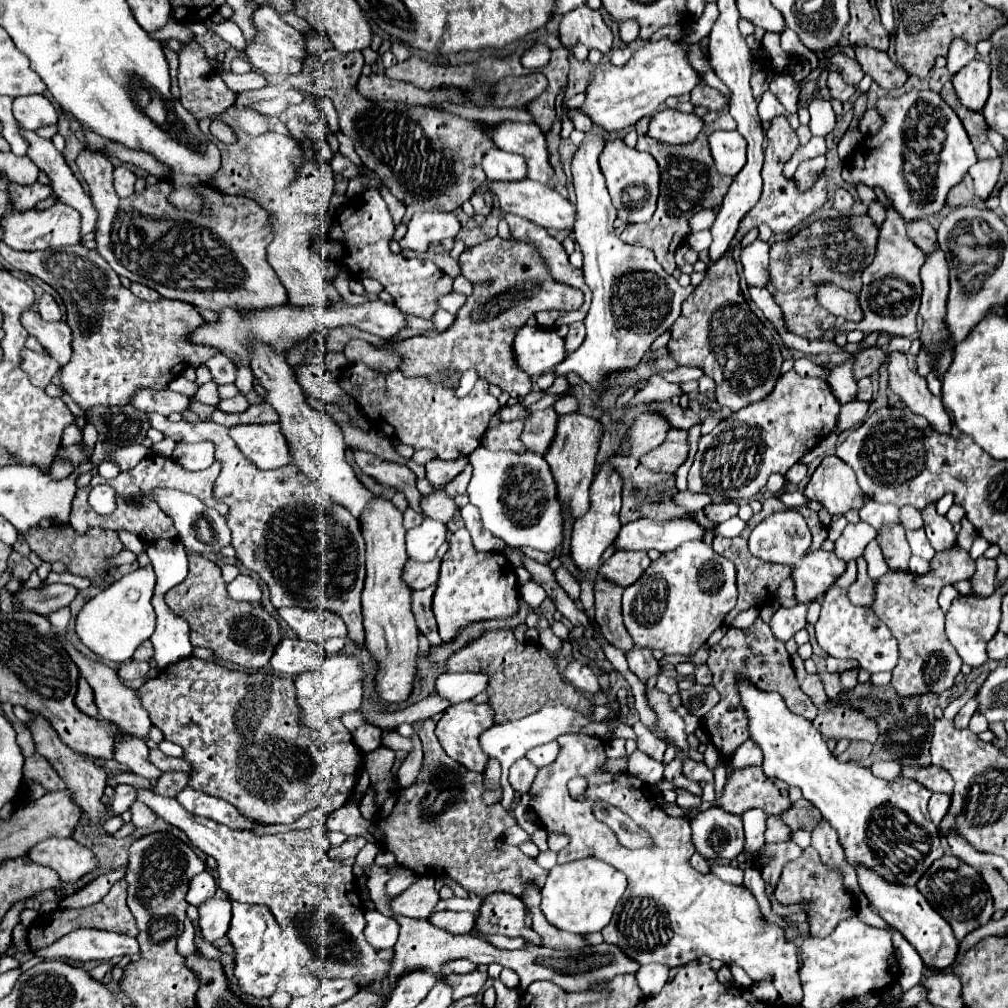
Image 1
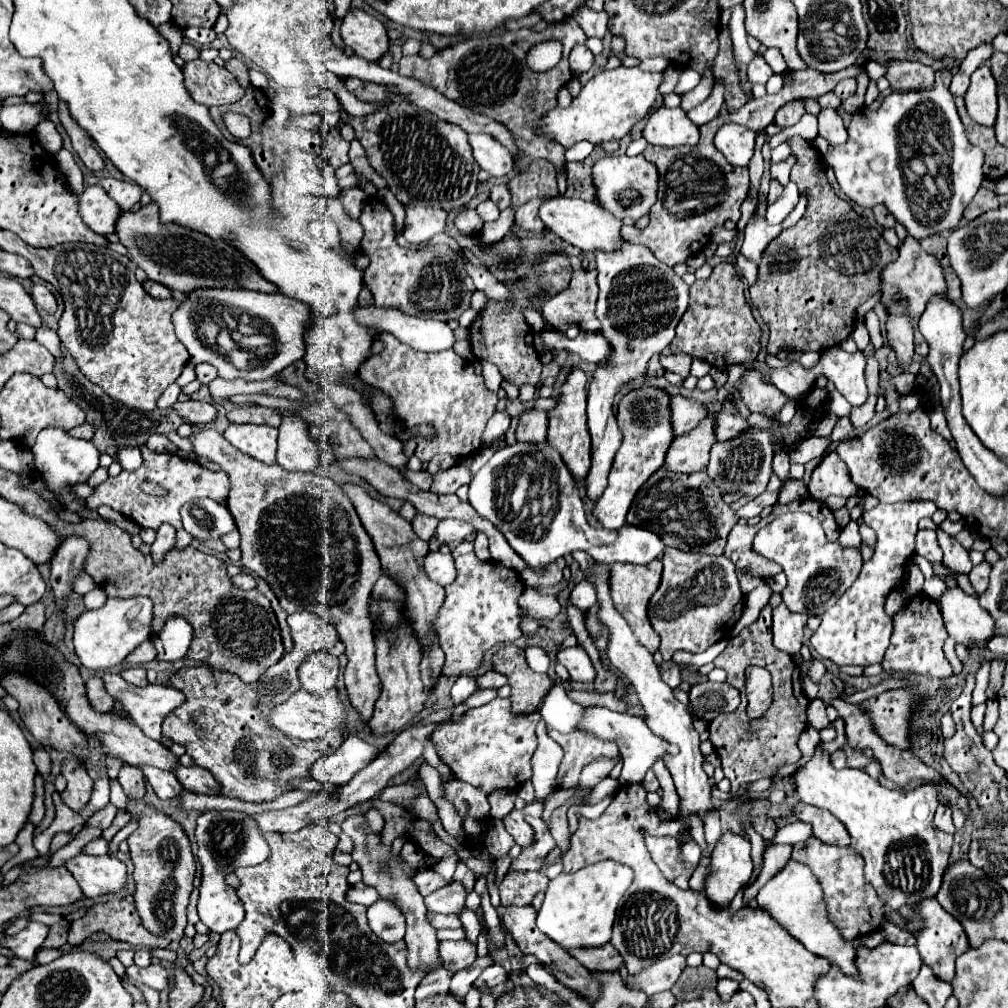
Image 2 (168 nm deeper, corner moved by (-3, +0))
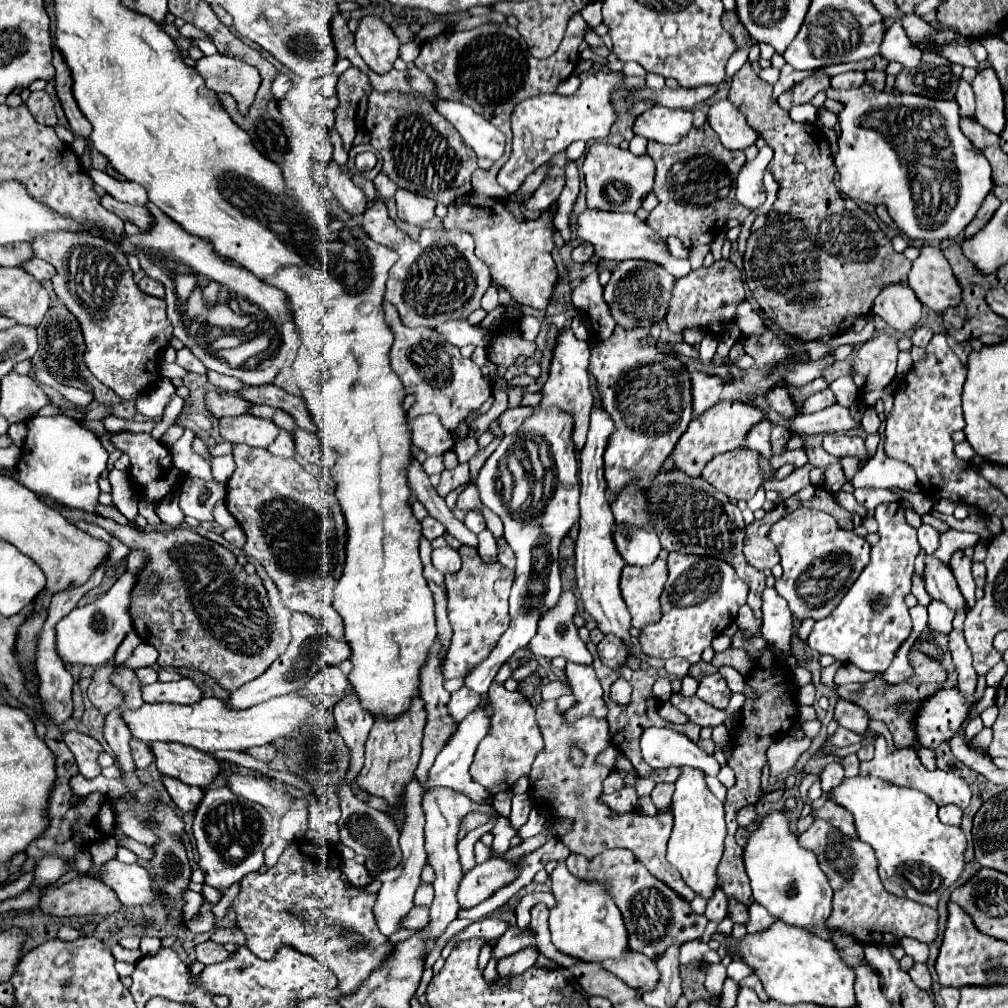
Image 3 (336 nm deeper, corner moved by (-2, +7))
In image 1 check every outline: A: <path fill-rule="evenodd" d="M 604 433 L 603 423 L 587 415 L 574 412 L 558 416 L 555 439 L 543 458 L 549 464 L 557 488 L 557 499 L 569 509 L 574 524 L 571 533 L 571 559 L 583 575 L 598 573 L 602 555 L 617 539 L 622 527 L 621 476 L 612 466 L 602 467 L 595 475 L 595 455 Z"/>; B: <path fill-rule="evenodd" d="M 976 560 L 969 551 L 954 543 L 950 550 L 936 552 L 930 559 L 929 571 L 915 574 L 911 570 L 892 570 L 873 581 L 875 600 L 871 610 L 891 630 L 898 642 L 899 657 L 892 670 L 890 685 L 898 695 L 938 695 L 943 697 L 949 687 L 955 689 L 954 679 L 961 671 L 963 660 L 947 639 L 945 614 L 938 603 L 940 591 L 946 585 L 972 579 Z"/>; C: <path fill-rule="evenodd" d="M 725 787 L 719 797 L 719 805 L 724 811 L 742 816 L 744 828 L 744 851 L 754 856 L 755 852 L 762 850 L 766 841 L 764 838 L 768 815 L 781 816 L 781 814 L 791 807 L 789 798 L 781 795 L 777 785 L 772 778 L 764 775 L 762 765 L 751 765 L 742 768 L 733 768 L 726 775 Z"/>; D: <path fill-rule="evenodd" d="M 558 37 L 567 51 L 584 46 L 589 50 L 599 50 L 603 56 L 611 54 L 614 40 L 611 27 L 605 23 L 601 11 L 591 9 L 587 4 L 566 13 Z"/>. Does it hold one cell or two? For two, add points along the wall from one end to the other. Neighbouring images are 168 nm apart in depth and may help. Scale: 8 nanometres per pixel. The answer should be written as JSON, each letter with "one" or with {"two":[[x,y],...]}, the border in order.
{"A":{"two":[[595,475],[589,488],[589,506],[575,520]]},"B":"one","C":{"two":[[768,814],[761,808],[754,807],[749,808],[742,816]]},"D":"one"}

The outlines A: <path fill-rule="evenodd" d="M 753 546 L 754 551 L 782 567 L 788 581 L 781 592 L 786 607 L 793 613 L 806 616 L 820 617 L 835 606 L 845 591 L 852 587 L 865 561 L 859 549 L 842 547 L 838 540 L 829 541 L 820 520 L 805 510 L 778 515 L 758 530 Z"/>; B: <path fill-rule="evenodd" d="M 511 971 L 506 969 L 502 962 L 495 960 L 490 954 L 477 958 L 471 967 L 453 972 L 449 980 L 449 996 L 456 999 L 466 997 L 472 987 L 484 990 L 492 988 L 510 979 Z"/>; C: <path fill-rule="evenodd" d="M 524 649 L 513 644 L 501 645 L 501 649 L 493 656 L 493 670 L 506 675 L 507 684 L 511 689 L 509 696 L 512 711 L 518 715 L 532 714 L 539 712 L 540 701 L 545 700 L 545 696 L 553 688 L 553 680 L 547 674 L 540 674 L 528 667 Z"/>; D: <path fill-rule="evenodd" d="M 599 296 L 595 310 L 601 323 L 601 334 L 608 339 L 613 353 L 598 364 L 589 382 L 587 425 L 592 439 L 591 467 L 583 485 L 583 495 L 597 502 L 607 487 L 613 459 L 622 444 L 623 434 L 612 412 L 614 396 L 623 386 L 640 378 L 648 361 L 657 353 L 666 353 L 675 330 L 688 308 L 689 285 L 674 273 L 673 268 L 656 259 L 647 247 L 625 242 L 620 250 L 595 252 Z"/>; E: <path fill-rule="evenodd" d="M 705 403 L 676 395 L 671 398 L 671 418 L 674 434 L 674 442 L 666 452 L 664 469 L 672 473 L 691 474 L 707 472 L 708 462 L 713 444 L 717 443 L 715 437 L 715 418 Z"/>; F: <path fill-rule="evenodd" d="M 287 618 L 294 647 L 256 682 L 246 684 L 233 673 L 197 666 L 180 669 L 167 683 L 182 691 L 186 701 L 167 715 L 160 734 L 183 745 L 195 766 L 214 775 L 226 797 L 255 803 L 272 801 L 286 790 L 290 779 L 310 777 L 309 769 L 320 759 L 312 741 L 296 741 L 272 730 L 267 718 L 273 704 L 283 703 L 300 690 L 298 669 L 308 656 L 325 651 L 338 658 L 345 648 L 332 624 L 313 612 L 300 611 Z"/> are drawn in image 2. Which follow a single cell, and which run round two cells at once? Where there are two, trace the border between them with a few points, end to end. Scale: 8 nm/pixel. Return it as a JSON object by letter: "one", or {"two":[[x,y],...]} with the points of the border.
{"A":"one","B":{"two":[[499,962],[486,967],[475,979],[473,986]]},"C":"one","D":"one","E":{"two":[[711,415],[707,415],[686,433],[677,435]]},"F":"one"}

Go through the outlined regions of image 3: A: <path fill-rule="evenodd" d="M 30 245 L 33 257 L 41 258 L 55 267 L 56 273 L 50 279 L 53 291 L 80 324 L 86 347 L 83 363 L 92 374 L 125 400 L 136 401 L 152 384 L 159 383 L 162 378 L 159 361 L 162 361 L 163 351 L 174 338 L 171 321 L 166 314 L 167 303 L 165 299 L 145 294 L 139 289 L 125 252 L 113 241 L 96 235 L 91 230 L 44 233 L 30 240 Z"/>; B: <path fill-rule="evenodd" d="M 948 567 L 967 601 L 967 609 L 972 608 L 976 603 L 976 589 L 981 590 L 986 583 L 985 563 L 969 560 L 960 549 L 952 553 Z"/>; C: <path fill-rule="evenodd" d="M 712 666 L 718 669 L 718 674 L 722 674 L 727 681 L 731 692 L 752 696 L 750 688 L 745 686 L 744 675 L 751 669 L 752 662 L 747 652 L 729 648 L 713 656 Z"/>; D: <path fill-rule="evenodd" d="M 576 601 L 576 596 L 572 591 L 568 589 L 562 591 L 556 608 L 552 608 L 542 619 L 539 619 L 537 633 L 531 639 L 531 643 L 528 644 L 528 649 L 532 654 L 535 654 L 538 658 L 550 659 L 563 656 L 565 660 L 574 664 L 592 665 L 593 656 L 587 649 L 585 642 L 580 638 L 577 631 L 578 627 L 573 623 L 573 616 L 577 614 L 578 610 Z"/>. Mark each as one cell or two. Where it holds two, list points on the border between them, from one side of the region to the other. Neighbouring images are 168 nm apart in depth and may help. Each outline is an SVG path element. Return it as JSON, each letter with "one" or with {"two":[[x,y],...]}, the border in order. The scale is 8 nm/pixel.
{"A":"one","B":{"two":[[972,561],[971,574],[976,588]]},"C":{"two":[[718,669],[722,665],[730,665],[743,675]]},"D":"one"}

